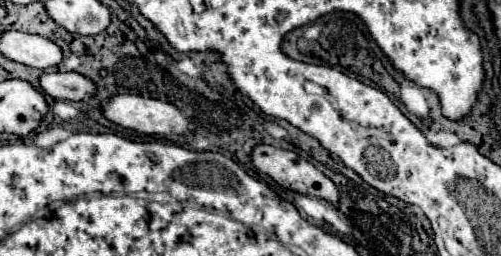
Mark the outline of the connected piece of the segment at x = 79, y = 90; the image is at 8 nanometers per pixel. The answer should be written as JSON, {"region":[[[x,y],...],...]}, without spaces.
{"region":[[[43,72],[39,76],[39,86],[57,100],[83,100],[85,92],[95,92],[95,84],[77,72]]]}

